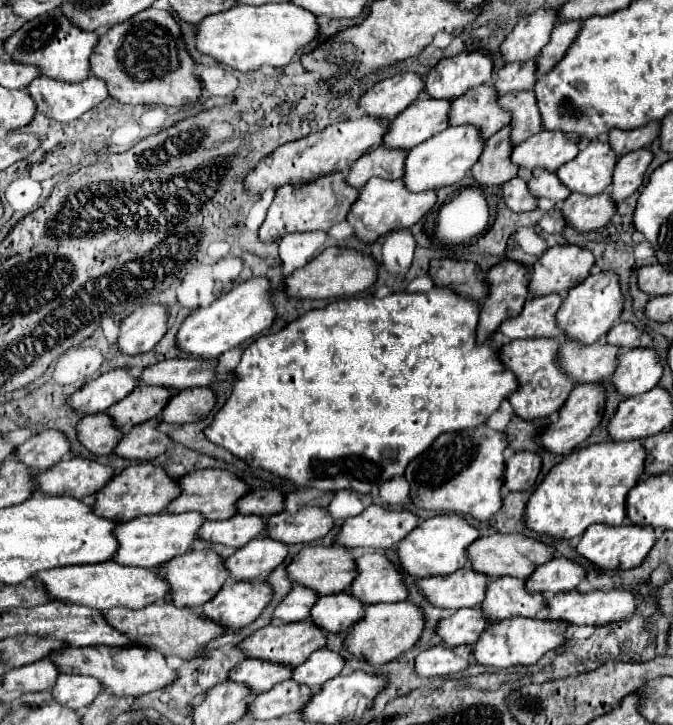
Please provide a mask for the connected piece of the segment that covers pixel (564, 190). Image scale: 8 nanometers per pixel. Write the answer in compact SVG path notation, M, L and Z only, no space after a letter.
M534 169L532 177L528 181L528 189L532 191L532 195L536 195L538 199L554 199L554 201L564 201L570 195L570 189L562 185L562 181L558 179L558 175L554 171L546 171L546 169Z

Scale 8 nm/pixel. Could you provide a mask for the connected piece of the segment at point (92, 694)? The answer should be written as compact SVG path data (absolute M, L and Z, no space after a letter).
M60 675L60 681L56 681L52 695L62 701L62 705L70 709L80 709L90 705L100 693L104 685L96 677L88 675Z

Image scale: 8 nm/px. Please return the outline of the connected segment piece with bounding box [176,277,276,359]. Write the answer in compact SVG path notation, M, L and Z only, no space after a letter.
M252 277L228 293L224 293L220 299L216 299L212 305L196 309L194 313L188 315L188 319L182 323L176 341L178 347L200 359L210 359L210 357L220 357L228 349L244 343L250 337L258 337L262 331L270 329L276 319L276 309L270 299L270 281L266 277Z

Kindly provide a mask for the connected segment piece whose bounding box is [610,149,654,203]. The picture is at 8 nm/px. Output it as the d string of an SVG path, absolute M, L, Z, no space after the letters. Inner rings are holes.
M650 149L632 151L618 159L614 177L612 177L612 189L610 189L610 195L616 203L630 197L642 185L644 173L646 173L648 165L652 163L652 159L654 159L654 155Z

